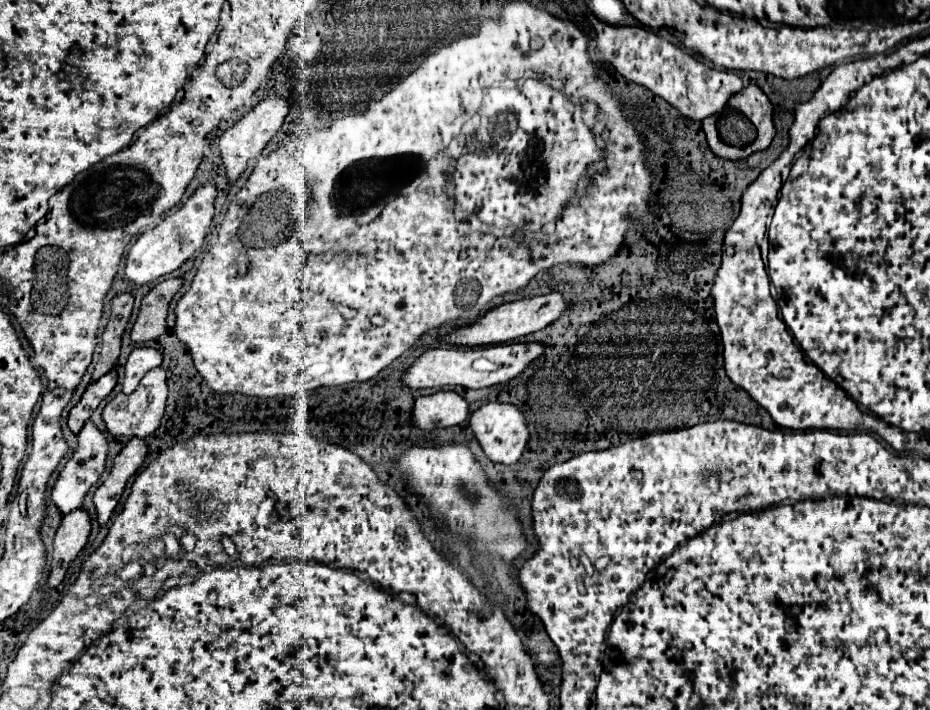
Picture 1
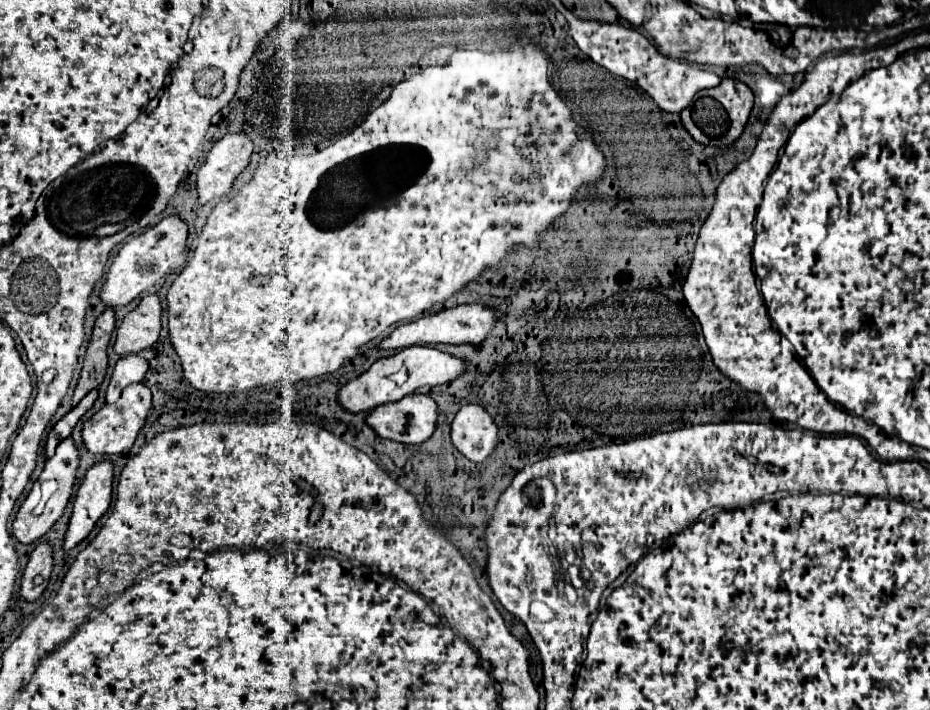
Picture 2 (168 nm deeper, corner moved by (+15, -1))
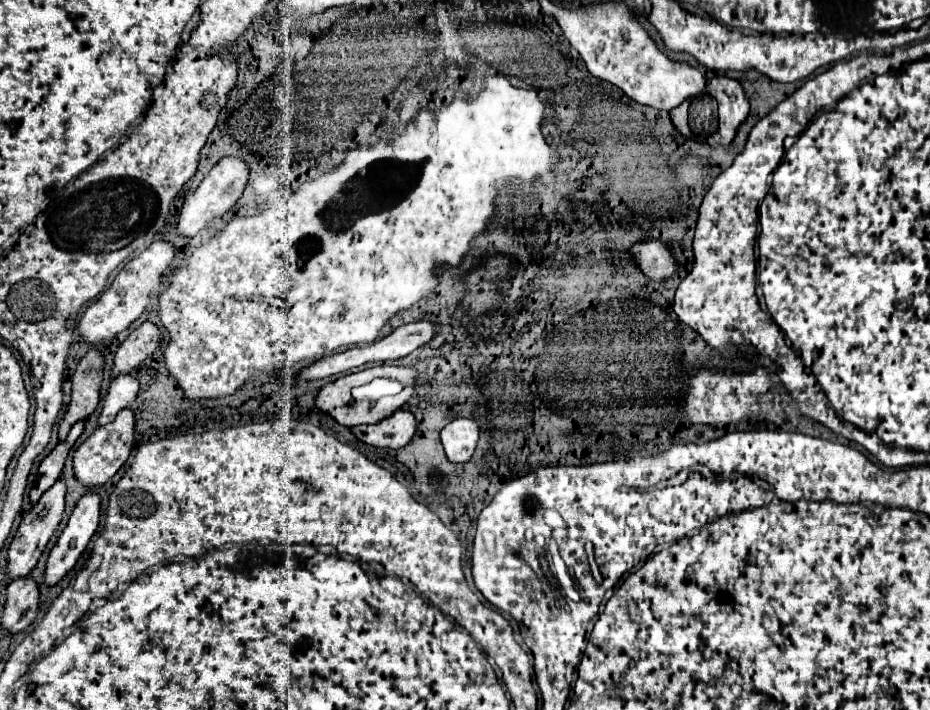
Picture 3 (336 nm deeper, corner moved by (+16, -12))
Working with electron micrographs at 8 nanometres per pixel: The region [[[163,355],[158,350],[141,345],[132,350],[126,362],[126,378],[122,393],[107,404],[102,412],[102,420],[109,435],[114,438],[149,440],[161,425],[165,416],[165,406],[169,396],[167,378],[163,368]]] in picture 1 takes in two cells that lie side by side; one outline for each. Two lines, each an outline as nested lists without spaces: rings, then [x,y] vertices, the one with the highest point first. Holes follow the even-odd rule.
[[[146,344],[136,347],[126,362],[126,378],[121,392],[127,395],[134,393],[144,375],[153,368],[161,367],[161,364],[163,355],[158,350],[147,347]]]
[[[153,368],[144,375],[134,393],[118,394],[107,404],[102,412],[102,420],[109,435],[114,438],[149,440],[152,433],[161,425],[165,416],[165,406],[169,396],[167,378],[163,368]]]

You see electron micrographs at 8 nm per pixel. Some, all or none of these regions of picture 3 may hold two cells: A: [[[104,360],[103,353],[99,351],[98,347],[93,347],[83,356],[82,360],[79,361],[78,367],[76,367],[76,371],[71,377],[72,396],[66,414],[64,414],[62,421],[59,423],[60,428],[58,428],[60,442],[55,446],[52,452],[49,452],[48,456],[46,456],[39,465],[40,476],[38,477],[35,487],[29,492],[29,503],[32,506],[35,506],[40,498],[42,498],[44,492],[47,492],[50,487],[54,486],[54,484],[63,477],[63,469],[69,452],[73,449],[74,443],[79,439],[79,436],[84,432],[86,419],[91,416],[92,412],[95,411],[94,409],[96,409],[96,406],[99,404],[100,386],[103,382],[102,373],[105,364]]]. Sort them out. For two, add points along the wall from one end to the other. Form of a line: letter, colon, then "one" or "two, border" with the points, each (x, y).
A: two, border (84, 421), (79, 420), (69, 430), (66, 437), (60, 441)

